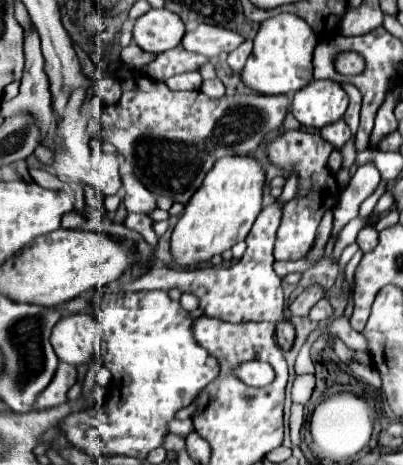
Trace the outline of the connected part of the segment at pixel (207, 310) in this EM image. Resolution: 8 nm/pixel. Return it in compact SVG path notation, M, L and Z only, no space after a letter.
M277 202L261 210L257 216L251 232L247 234L247 250L239 262L229 268L197 268L197 270L175 270L169 266L151 268L147 274L137 278L131 284L121 286L119 292L139 292L139 290L161 290L169 292L179 288L181 292L193 294L199 300L199 308L209 318L227 320L231 324L245 324L245 322L277 322L285 318L285 298L281 288L281 278L273 272L273 242L275 232L281 220L281 208Z

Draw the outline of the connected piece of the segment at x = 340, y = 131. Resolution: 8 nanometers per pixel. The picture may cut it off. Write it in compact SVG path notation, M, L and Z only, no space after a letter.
M337 120L333 124L327 124L325 128L321 128L321 136L331 142L337 150L343 148L343 144L349 140L351 132L349 132L349 126L343 122L343 120Z

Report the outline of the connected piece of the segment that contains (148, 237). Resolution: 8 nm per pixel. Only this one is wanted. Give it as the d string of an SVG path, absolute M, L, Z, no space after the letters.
M129 214L127 220L125 220L125 228L139 232L151 248L157 246L157 236L151 228L151 218L147 214Z

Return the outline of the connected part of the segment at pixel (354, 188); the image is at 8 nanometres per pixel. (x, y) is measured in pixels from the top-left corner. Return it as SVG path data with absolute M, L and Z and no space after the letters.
M367 164L367 166L359 168L355 172L355 176L351 178L349 188L343 190L341 200L339 200L337 208L333 210L333 214L335 214L333 236L337 236L349 220L357 218L359 204L365 198L369 198L379 188L379 184L381 184L381 174L379 174L379 170L373 164Z

